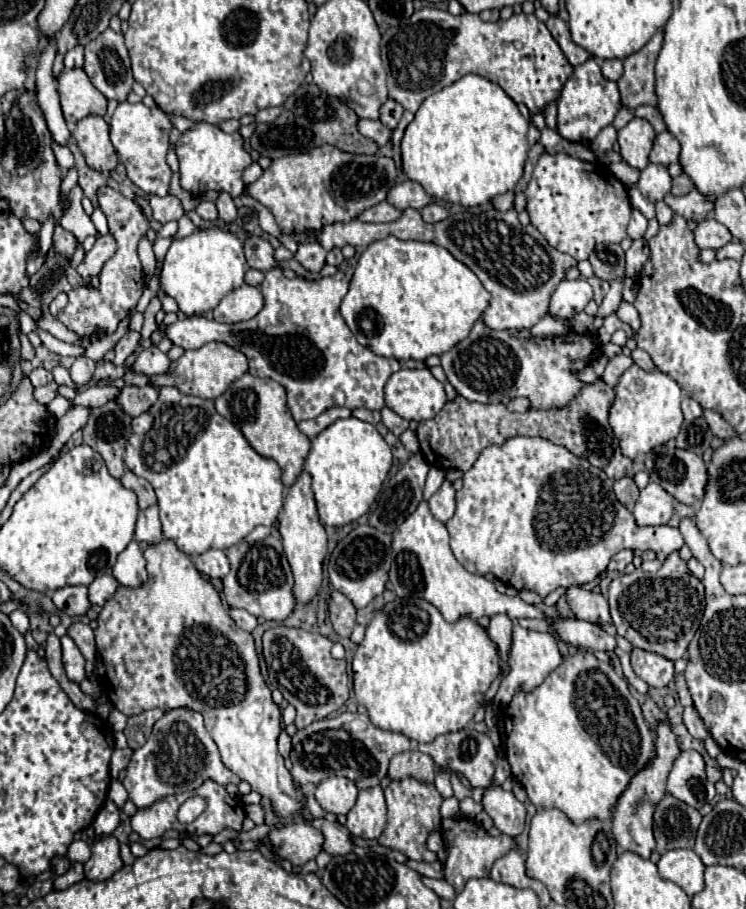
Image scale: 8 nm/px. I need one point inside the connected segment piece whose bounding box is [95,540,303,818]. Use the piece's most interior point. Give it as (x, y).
(171, 644)

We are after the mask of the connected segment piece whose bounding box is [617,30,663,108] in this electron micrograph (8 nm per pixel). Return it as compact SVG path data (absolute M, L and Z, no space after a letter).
M659 30L639 52L623 60L625 72L617 80L623 106L629 106L629 108L637 108L643 104L657 106L653 68L655 68L655 60L659 56L661 44L663 44L663 32Z

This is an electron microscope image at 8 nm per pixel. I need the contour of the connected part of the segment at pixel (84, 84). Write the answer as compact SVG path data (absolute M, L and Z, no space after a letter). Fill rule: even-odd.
M83 68L61 72L57 78L57 92L67 122L79 122L89 114L105 116L107 112L107 98L91 84Z

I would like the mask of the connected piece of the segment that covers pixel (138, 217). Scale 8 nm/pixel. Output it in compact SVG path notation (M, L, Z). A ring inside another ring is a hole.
M101 186L97 190L99 208L109 220L109 234L117 242L115 254L103 264L103 270L99 274L99 286L97 288L73 288L69 292L67 306L57 314L59 322L63 322L73 332L91 332L91 328L107 328L107 332L115 332L119 320L135 308L137 300L141 298L141 292L145 288L145 276L143 266L137 256L137 244L151 228L145 212L135 202L135 198L127 198L121 192Z

